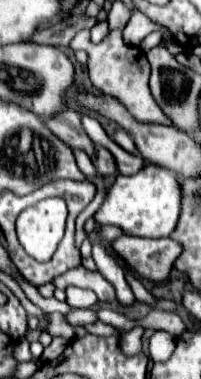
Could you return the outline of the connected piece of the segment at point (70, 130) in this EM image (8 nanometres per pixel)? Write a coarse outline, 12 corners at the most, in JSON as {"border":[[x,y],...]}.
{"border":[[76,110],[58,112],[44,124],[70,148],[88,156],[96,146],[86,136]]}

